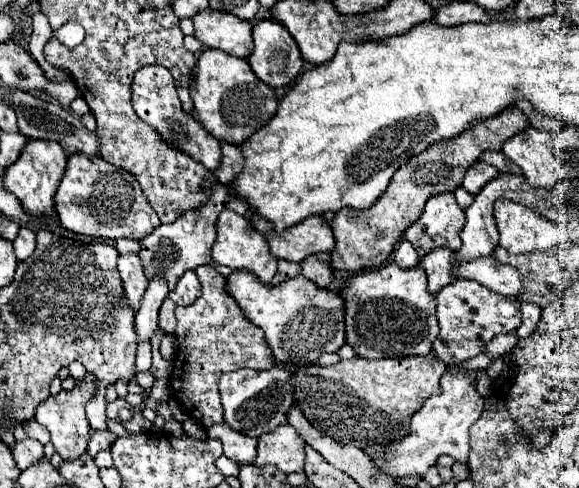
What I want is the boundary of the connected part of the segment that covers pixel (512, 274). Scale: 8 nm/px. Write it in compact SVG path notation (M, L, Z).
M476 258L472 262L454 264L452 274L458 278L476 280L476 282L484 284L486 288L490 288L498 294L512 296L512 298L516 298L524 290L522 280L520 280L520 272L512 266L500 264L494 258Z

